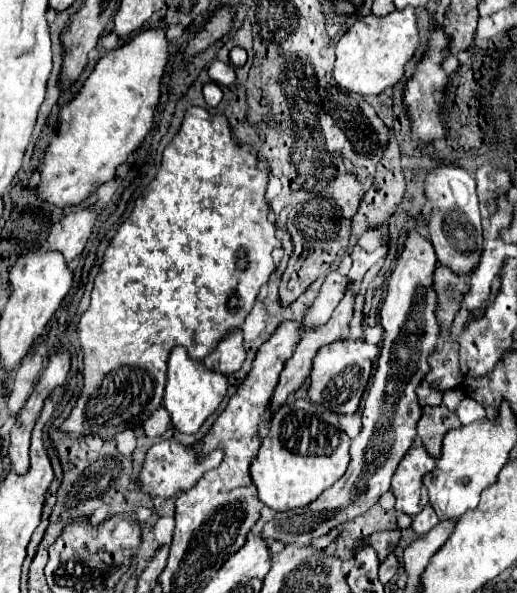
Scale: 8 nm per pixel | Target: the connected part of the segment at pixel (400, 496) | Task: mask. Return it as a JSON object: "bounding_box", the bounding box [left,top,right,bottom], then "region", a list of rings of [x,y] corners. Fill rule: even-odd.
{"bounding_box":[391,444,435,516],"region":[[[415,444],[407,450],[403,460],[399,462],[393,482],[391,482],[391,492],[395,494],[395,510],[417,516],[423,510],[423,476],[435,468],[435,460],[427,454],[427,450],[421,444]]]}

